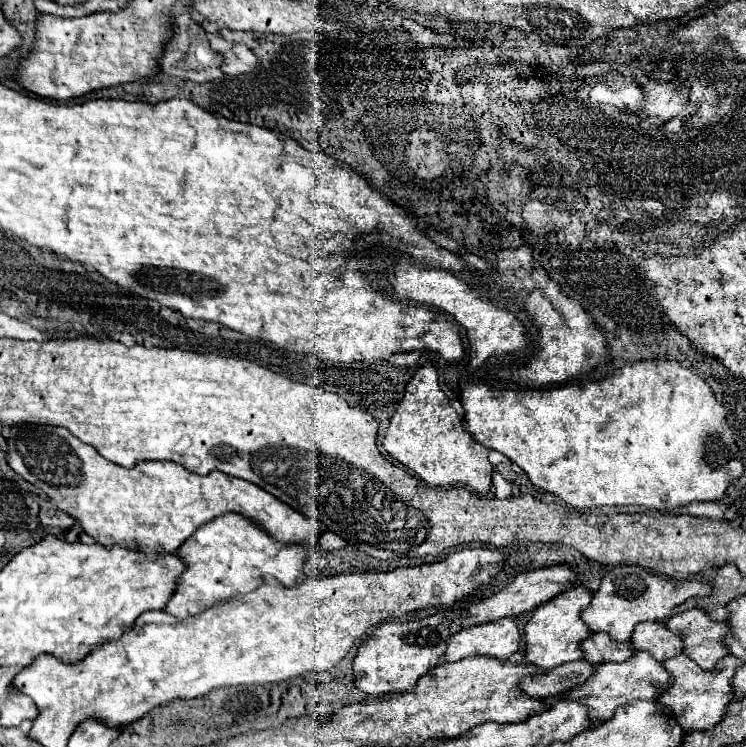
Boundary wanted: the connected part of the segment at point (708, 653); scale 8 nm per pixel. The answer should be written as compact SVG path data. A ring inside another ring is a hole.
M700 609L670 617L666 627L682 639L682 653L696 661L704 671L712 671L714 665L728 655L728 649L722 643L724 635L728 635L728 625L712 621Z

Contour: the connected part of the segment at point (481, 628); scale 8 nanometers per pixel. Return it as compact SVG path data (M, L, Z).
M504 617L488 625L474 625L454 633L448 641L444 661L460 661L464 657L490 657L506 661L520 647L520 631L516 619Z

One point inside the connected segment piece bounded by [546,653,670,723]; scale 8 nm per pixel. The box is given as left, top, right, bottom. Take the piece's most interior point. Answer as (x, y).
(612, 684)

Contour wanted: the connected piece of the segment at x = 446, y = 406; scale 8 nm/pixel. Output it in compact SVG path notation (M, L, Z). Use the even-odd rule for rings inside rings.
M432 365L420 367L406 385L404 399L390 419L384 447L388 455L406 467L412 467L412 471L428 485L466 485L482 495L490 491L494 469L488 461L488 449L476 443L464 429L462 419L438 387L438 375Z

